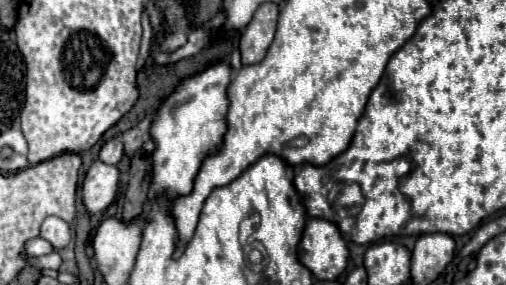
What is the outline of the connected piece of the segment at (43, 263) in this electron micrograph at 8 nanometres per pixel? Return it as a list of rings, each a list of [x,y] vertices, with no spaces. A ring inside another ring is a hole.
[[[52,252],[48,255],[44,255],[43,257],[31,257],[26,256],[27,262],[29,265],[40,268],[40,269],[59,269],[62,258],[57,252]]]

